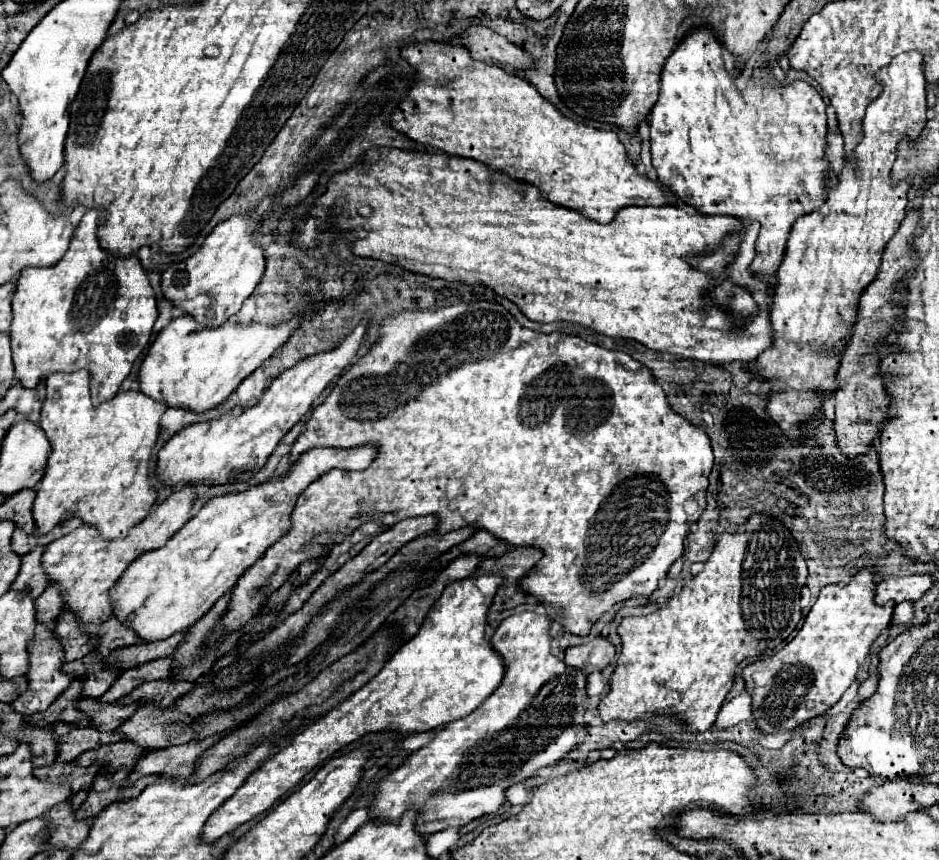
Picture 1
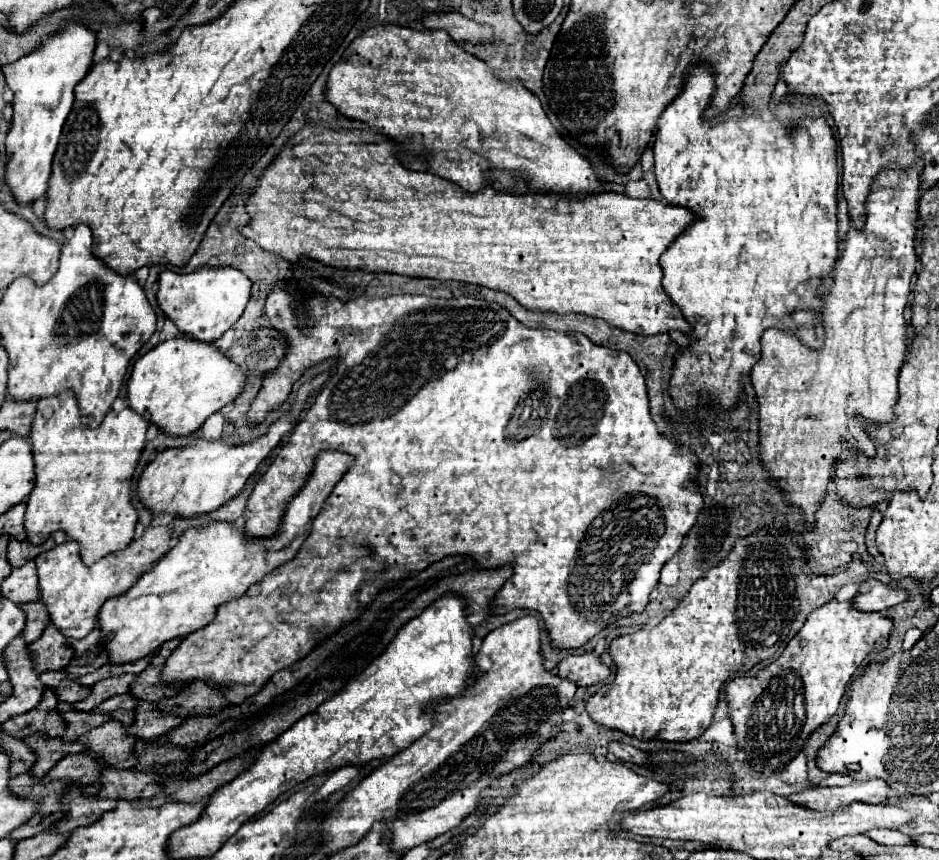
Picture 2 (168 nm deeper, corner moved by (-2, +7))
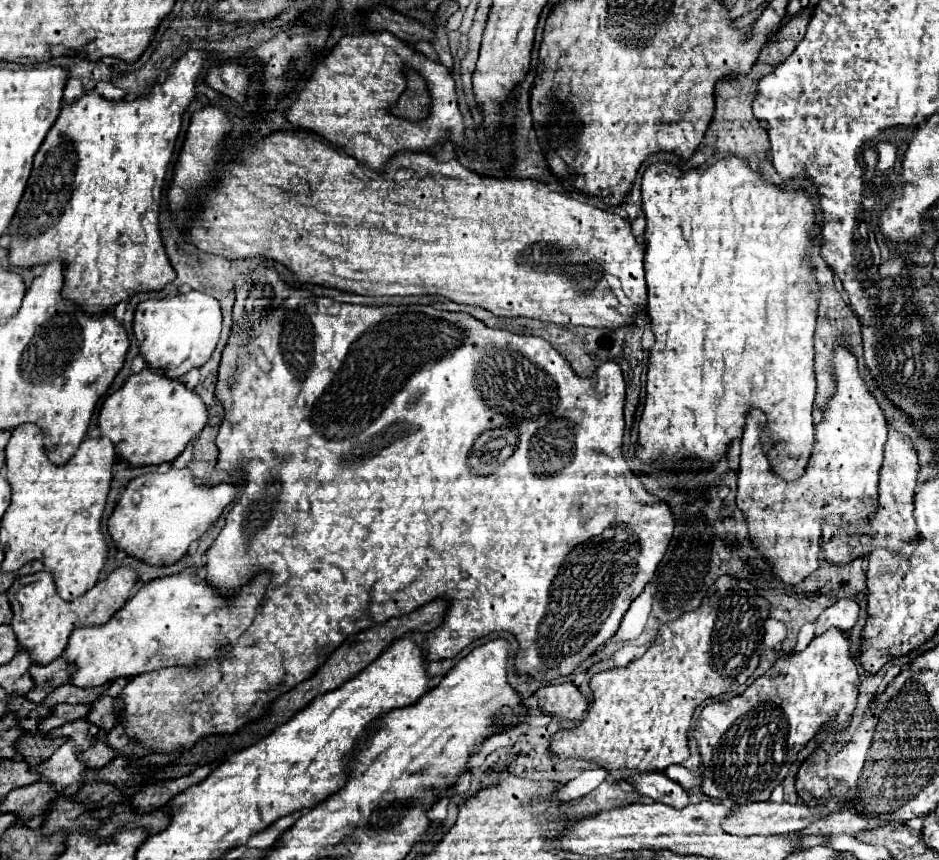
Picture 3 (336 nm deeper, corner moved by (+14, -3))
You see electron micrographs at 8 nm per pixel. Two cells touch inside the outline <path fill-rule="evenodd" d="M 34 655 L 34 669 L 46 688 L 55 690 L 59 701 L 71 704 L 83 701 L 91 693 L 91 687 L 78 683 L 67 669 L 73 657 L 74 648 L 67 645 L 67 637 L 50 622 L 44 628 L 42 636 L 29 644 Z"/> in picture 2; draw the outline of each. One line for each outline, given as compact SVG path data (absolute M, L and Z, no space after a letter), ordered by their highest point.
M50 622L44 628L42 636L29 644L34 655L34 669L37 674L68 669L73 657L74 648L67 645L67 637Z
M67 669L41 673L39 674L39 679L44 682L46 688L55 690L59 701L73 704L83 701L91 693L91 687L78 683L77 678L72 678Z

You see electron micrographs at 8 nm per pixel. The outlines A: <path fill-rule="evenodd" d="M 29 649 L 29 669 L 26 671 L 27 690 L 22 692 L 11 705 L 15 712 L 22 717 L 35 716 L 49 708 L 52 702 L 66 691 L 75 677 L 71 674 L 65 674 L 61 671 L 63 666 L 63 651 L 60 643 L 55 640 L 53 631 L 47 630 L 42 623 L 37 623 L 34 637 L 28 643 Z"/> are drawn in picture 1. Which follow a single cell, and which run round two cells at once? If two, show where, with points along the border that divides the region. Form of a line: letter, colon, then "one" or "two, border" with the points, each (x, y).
A: one

